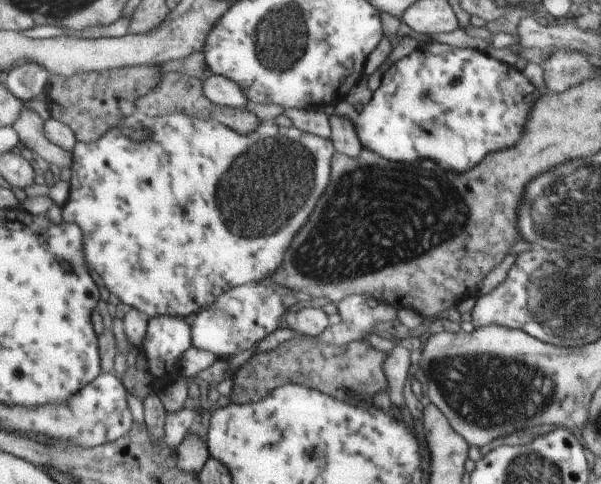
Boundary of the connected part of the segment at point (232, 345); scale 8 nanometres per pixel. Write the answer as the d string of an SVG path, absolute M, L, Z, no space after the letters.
M259 283L233 287L224 294L219 294L210 306L197 310L190 326L191 346L210 351L218 359L227 360L242 351L248 351L272 329L280 328L280 325L276 327L276 323L282 313L284 307L280 305L280 297Z

